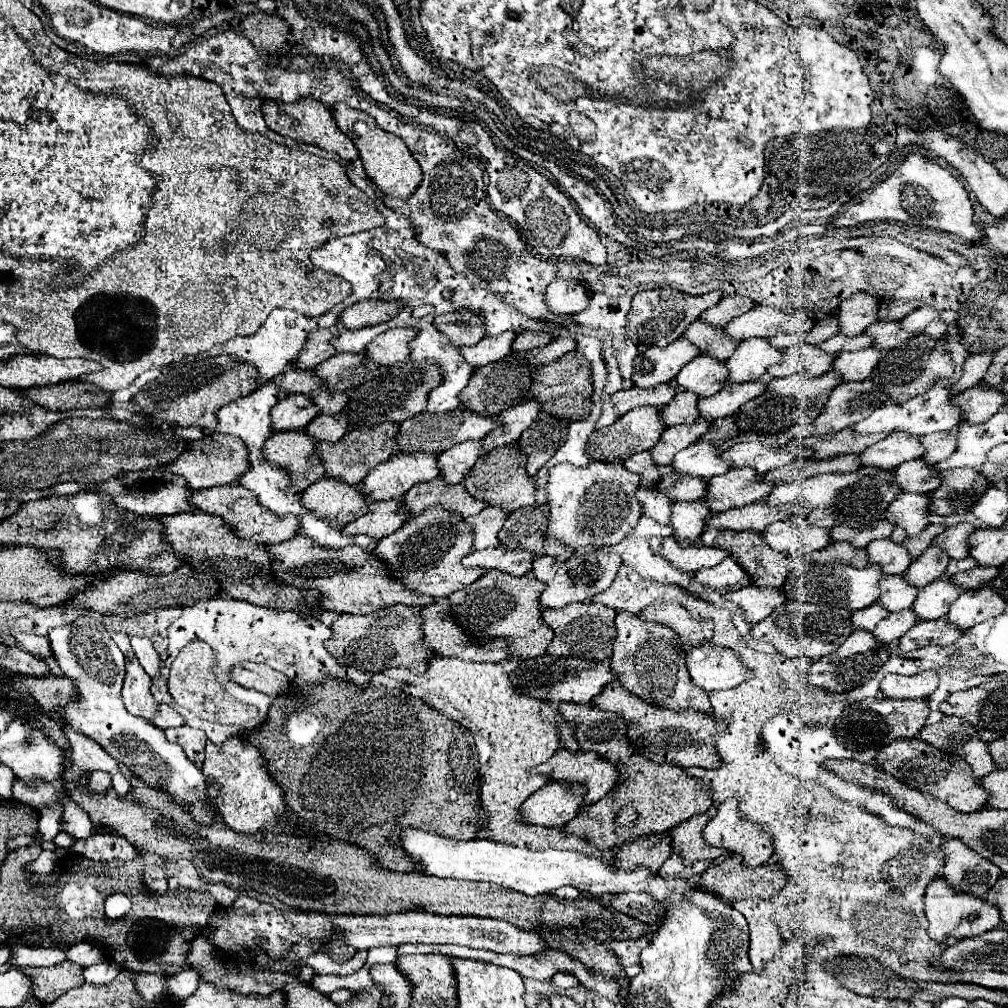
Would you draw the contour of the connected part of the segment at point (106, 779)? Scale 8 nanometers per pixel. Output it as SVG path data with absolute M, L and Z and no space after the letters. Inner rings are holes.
M90 772L88 776L88 790L94 794L106 794L106 790L112 788L112 778L106 772Z

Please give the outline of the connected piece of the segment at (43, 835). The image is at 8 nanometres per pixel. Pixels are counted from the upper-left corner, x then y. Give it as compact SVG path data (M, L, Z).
M54 804L54 806L48 806L48 808L42 808L40 812L40 838L38 840L54 840L56 834L60 832L58 830L58 822L60 822L60 816L62 816L62 804Z

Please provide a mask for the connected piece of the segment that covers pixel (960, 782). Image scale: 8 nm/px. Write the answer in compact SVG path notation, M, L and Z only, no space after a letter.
M918 736L908 738L908 740L896 740L896 742L884 746L876 754L872 764L878 770L892 774L906 786L912 786L914 790L920 790L922 794L928 794L936 800L948 802L948 806L952 806L954 810L960 810L960 812L976 812L988 800L988 792L978 784L976 778L972 778L970 768L962 758L940 752L940 750L928 746L926 742L922 742Z

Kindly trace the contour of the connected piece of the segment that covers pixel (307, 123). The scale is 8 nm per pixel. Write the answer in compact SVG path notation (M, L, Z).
M306 98L306 100L298 100L296 104L264 102L262 108L264 108L264 118L266 118L268 128L278 132L284 138L292 138L292 140L298 140L298 142L304 142L304 144L314 144L314 146L328 150L328 152L336 152L346 162L354 162L360 156L356 152L352 140L336 126L332 112L324 104L320 104L318 100Z

